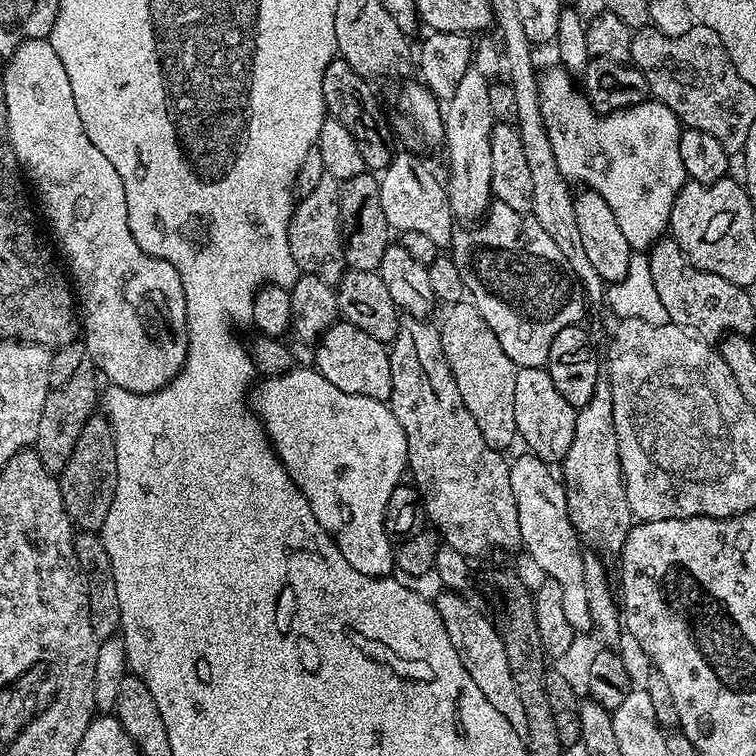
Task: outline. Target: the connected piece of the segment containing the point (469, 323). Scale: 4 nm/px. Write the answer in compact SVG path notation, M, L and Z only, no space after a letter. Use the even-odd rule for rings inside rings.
M471 302L453 304L445 312L448 313L444 316L444 324L439 325L442 350L454 374L458 394L462 394L466 410L470 410L474 422L478 422L478 430L482 430L482 438L486 438L489 446L508 450L518 437L514 422L516 364L510 362L506 350L502 350L498 338L494 338L494 330L486 326L486 318L478 314Z

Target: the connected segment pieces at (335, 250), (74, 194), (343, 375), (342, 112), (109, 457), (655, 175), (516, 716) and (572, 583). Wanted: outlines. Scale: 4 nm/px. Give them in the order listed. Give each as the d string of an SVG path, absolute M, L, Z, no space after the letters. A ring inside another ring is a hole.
M325 173L314 190L305 193L293 209L288 224L291 257L303 275L312 275L327 284L339 285L348 271L345 262L344 227L341 219L341 181Z
M51 39L26 41L25 44L16 48L11 56L7 57L5 64L8 65L4 68L2 90L6 94L10 142L14 146L16 159L19 160L21 169L26 173L34 192L34 187L36 187L35 195L38 197L39 207L42 212L42 207L44 207L45 214L52 219L53 233L51 232L51 235L54 240L54 235L56 235L55 243L58 248L58 243L60 243L59 251L62 256L62 251L64 251L63 259L66 261L66 268L70 273L75 295L78 297L78 308L82 313L82 343L90 350L90 358L95 362L99 375L103 379L105 376L109 385L122 390L130 390L134 394L157 392L159 388L165 388L184 369L188 354L188 319L186 318L186 294L182 290L182 278L178 278L178 270L174 270L174 266L170 266L170 262L146 254L142 250L142 246L138 246L138 242L134 242L134 234L130 234L128 225L126 190L122 186L122 178L118 178L118 170L114 170L114 166L108 161L106 154L102 154L102 150L98 150L98 146L94 146L94 142L90 142L82 118L78 114L78 106L74 106L74 89L70 86L70 74L66 74L66 66L62 62L62 58L58 58L58 50L54 50Z
M347 322L334 323L324 331L314 349L314 367L322 374L322 378L326 378L326 382L338 386L338 390L346 390L346 394L391 401L392 379L388 348L370 338L366 330L358 330L358 326Z
M337 58L330 62L330 66L326 66L326 74L322 76L322 98L327 115L342 122L350 138L354 138L365 169L373 174L381 174L390 166L394 155L392 128L368 84L371 83L356 73L350 62Z
M94 414L82 426L82 434L78 434L78 442L74 446L74 454L70 462L59 473L62 502L66 506L68 516L75 527L81 531L98 532L110 514L110 502L114 502L114 486L116 485L116 439L112 433L112 423L103 414Z
M563 66L555 67L548 72L547 91L543 93L540 109L544 115L548 133L552 135L552 144L557 148L556 157L560 160L560 167L565 170L573 168L574 171L580 172L581 178L588 183L585 185L591 191L602 194L602 198L606 198L610 210L614 210L614 218L618 218L618 226L622 226L622 234L626 234L626 242L630 242L632 249L651 249L652 245L669 231L674 202L688 180L680 153L682 125L679 118L674 114L674 110L670 110L670 106L666 106L655 98L623 108L621 112L592 114L592 117L588 117L589 105L577 85L576 88L572 85L573 77L568 69ZM571 120L576 127L576 133L573 136L571 136ZM571 140L576 145L573 148L564 148Z
M447 590L441 593L440 597L435 597L434 606L440 615L440 624L446 626L446 634L450 634L450 642L454 642L454 650L458 650L458 658L462 658L462 666L466 666L466 674L470 674L474 686L486 694L486 702L490 702L490 706L514 726L519 736L526 737L526 710L518 699L514 674L510 674L510 662L506 659L506 646L502 646L495 624L461 593Z
M525 454L511 461L508 473L514 490L514 502L518 502L518 526L523 551L532 555L532 560L544 571L549 580L562 586L562 607L566 619L577 634L593 631L590 614L590 594L586 586L584 569L585 553L580 552L582 540L571 524L568 499L564 493L561 477L538 457Z

